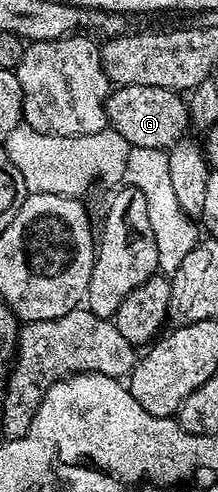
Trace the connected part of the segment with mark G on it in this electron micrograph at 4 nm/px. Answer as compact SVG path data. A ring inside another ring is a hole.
M121 85L113 88L104 100L104 110L109 126L126 139L134 148L158 148L167 150L185 136L186 101L179 92L166 87L142 87ZM182 97L182 98L180 98Z

